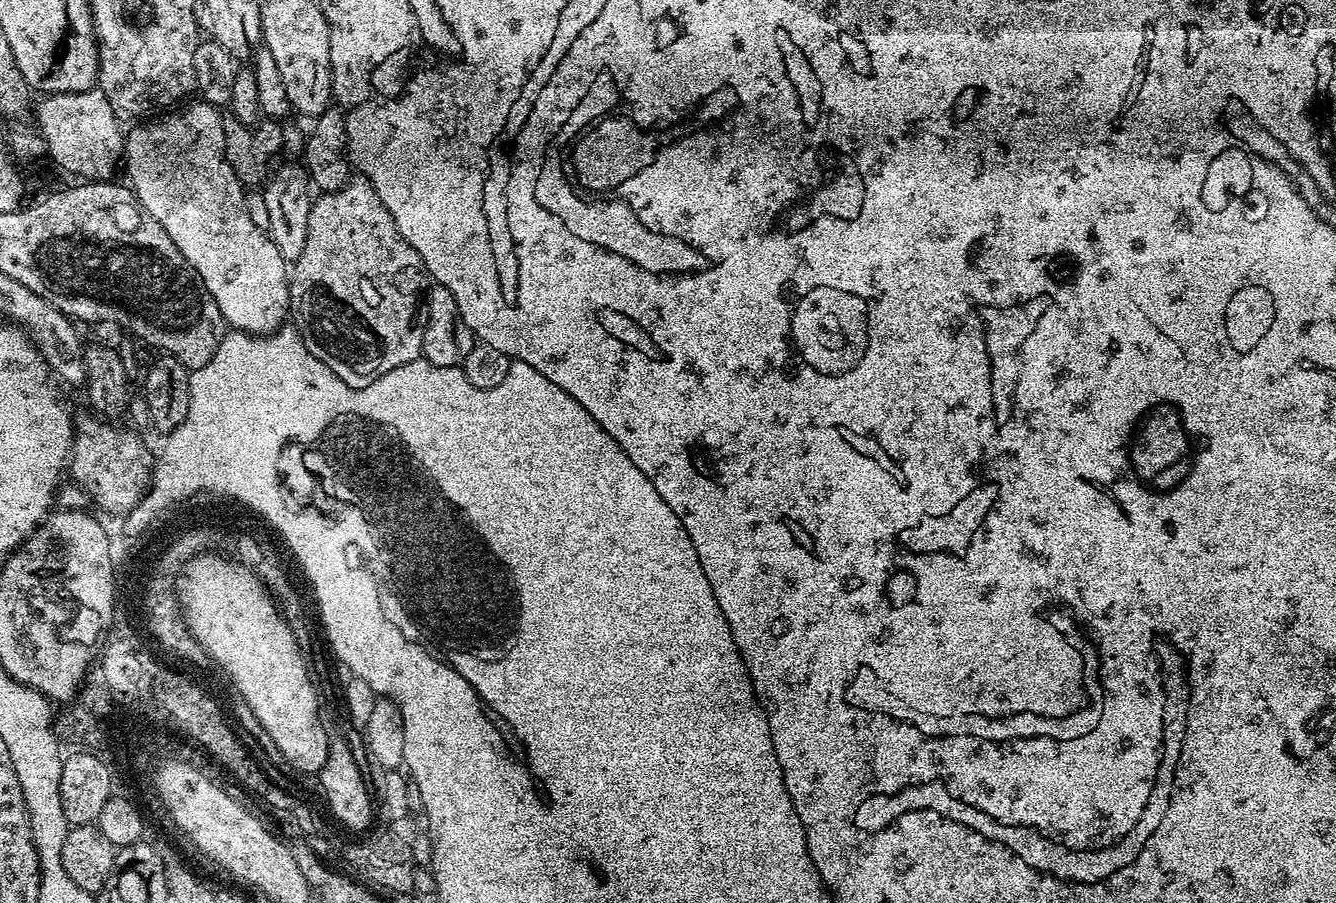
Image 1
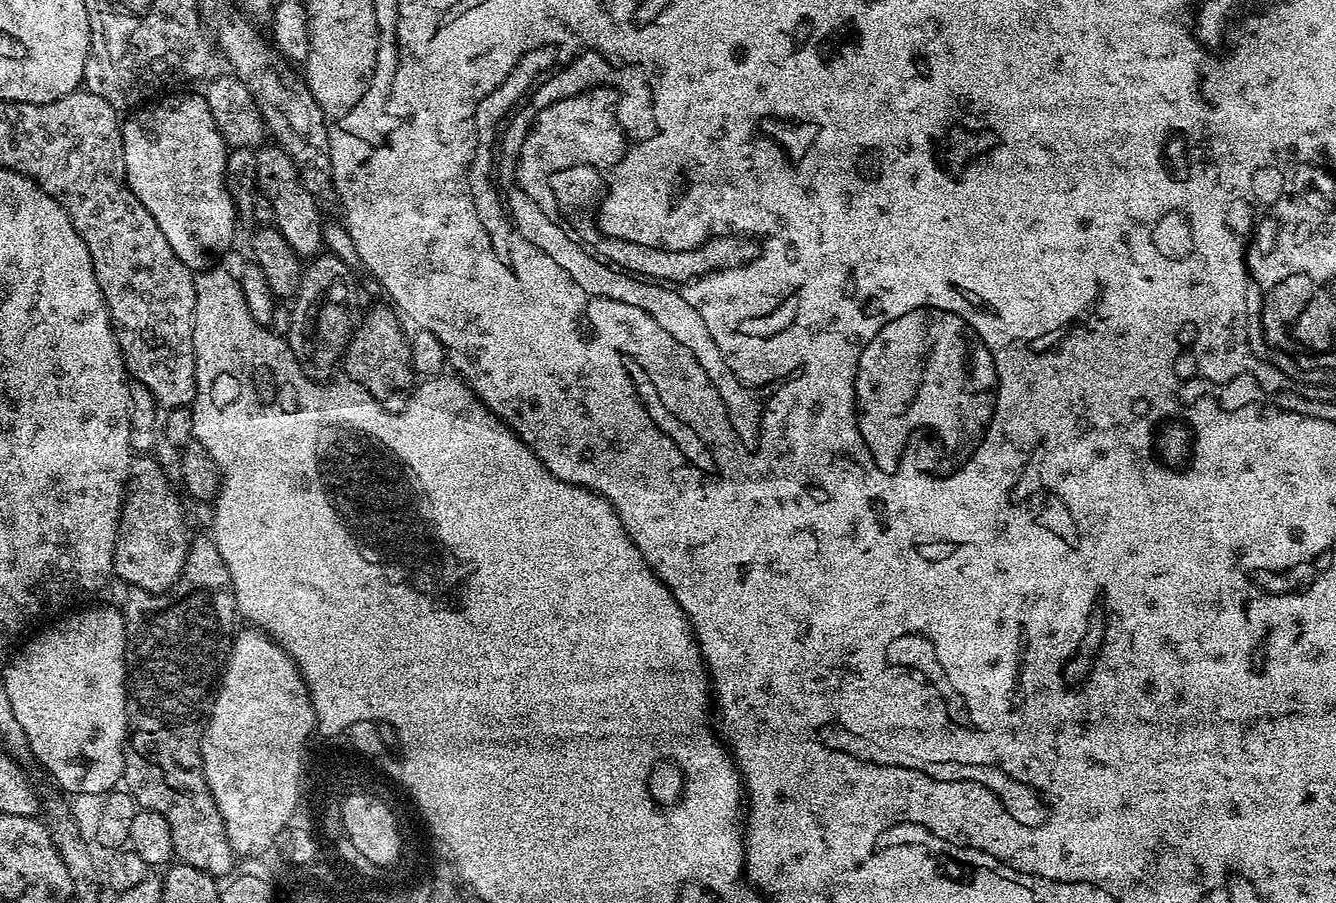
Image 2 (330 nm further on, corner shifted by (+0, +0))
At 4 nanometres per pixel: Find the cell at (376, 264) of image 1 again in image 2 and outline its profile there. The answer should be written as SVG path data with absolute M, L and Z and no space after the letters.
M391 307L375 308L365 315L352 333L342 364L348 367L347 375L351 379L360 383L375 400L388 406L391 405L391 400L396 400L399 396L407 397L413 391L418 374L412 369L412 345L406 332L404 336L404 328L400 325L401 317Z

